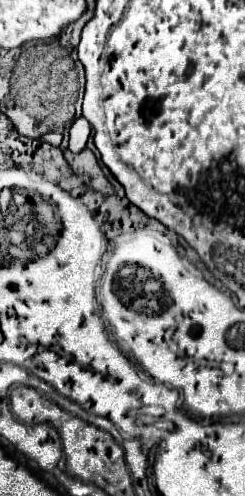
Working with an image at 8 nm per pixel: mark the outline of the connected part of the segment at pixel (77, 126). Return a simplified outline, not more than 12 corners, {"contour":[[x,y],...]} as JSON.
{"contour":[[78,118],[70,128],[70,150],[86,148],[90,122]]}

